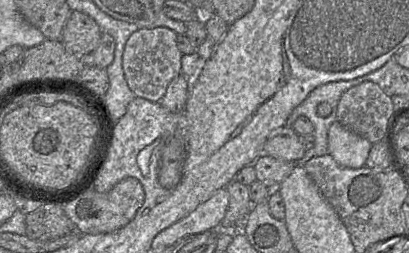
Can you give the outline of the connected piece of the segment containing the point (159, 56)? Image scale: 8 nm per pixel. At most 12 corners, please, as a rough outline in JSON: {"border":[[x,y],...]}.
{"border":[[140,28],[122,67],[136,97],[159,103],[181,74],[177,34]]}

